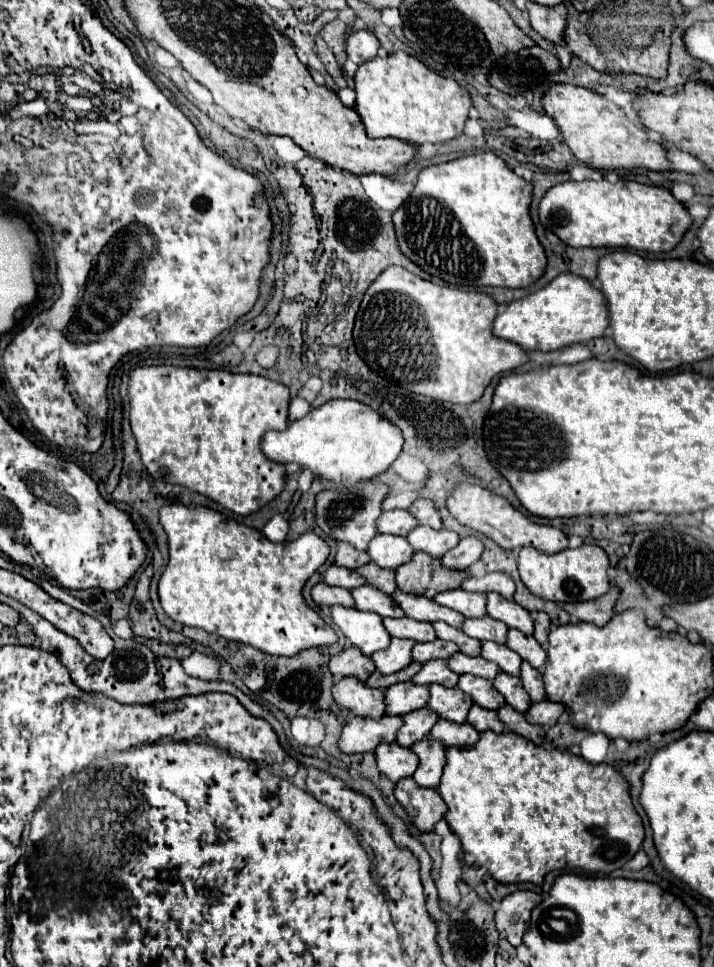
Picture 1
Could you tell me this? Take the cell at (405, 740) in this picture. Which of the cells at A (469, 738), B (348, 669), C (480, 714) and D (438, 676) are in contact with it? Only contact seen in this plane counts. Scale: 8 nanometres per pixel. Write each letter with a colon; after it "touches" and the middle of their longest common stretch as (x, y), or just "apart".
A: touches (433, 726)
B: apart
C: apart
D: apart

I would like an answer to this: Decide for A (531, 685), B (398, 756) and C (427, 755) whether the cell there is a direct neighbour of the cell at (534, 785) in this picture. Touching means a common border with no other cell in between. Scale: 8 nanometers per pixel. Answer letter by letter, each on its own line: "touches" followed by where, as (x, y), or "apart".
A: apart
B: apart
C: touches (442, 768)

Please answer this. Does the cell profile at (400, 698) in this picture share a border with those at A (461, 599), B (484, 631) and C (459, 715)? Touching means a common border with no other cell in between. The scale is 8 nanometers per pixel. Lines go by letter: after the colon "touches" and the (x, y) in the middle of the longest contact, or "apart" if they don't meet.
A: apart
B: apart
C: touches (428, 695)

